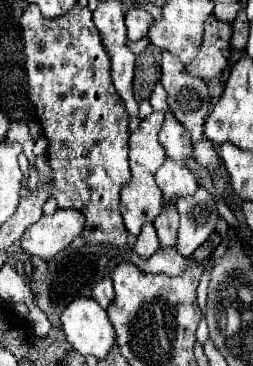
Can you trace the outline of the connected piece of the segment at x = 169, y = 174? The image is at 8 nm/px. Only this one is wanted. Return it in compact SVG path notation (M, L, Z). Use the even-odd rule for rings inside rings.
M165 159L165 163L155 173L155 181L163 191L163 199L169 203L197 191L197 179L193 171L173 159Z

